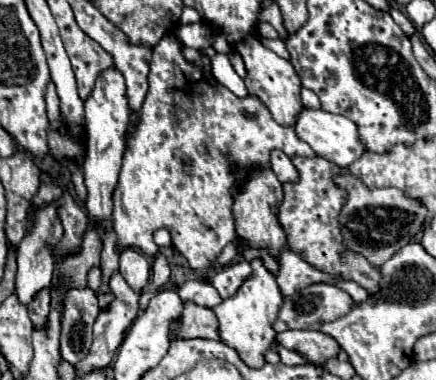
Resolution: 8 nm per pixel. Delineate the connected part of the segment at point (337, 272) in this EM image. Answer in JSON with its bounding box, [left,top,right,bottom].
[280,158,380,294]

